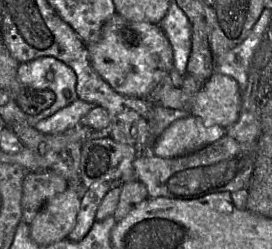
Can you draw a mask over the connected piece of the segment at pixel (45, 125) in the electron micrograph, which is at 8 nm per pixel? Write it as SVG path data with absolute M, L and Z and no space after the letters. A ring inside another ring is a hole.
M76 99L53 115L39 121L34 127L44 134L60 134L81 123L81 119L96 105Z

